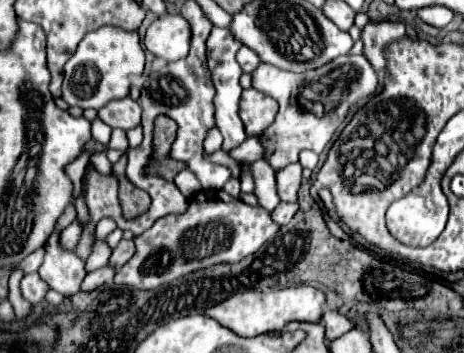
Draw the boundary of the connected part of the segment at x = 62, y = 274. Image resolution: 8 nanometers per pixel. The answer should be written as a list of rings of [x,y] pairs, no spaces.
[[[54,231],[48,239],[44,261],[38,269],[38,275],[50,285],[50,289],[70,297],[80,291],[80,283],[86,275],[84,261],[60,245],[60,231]]]

